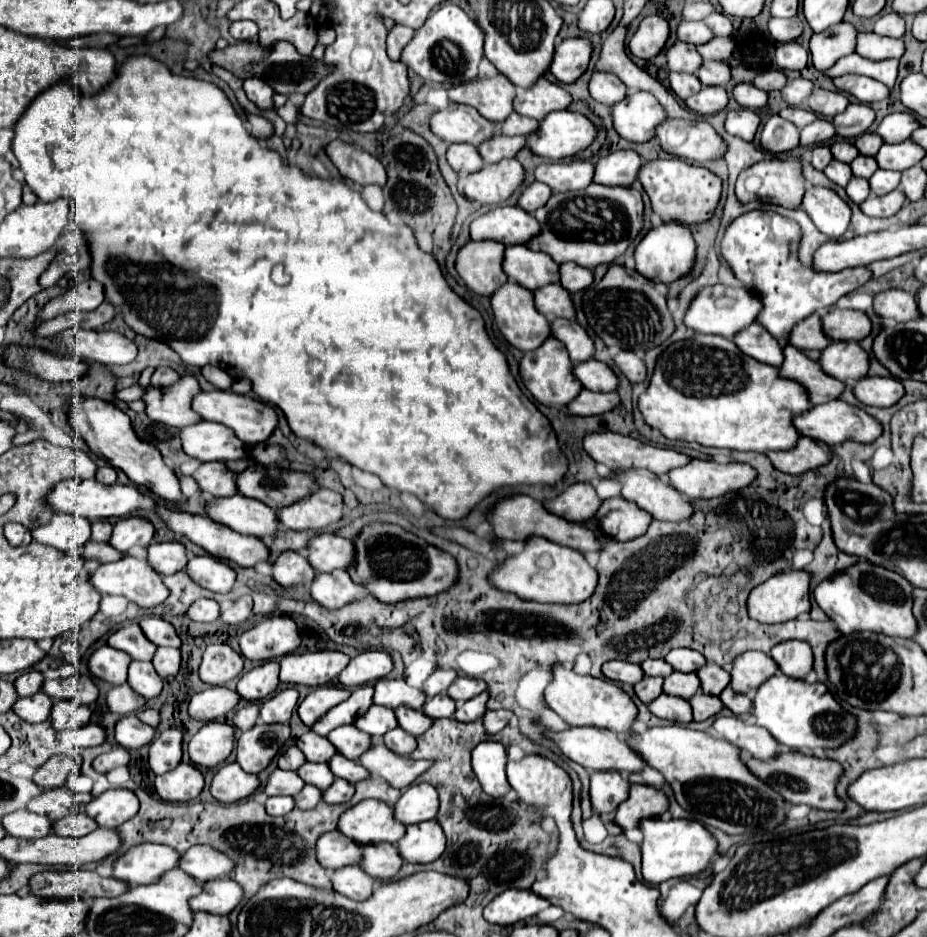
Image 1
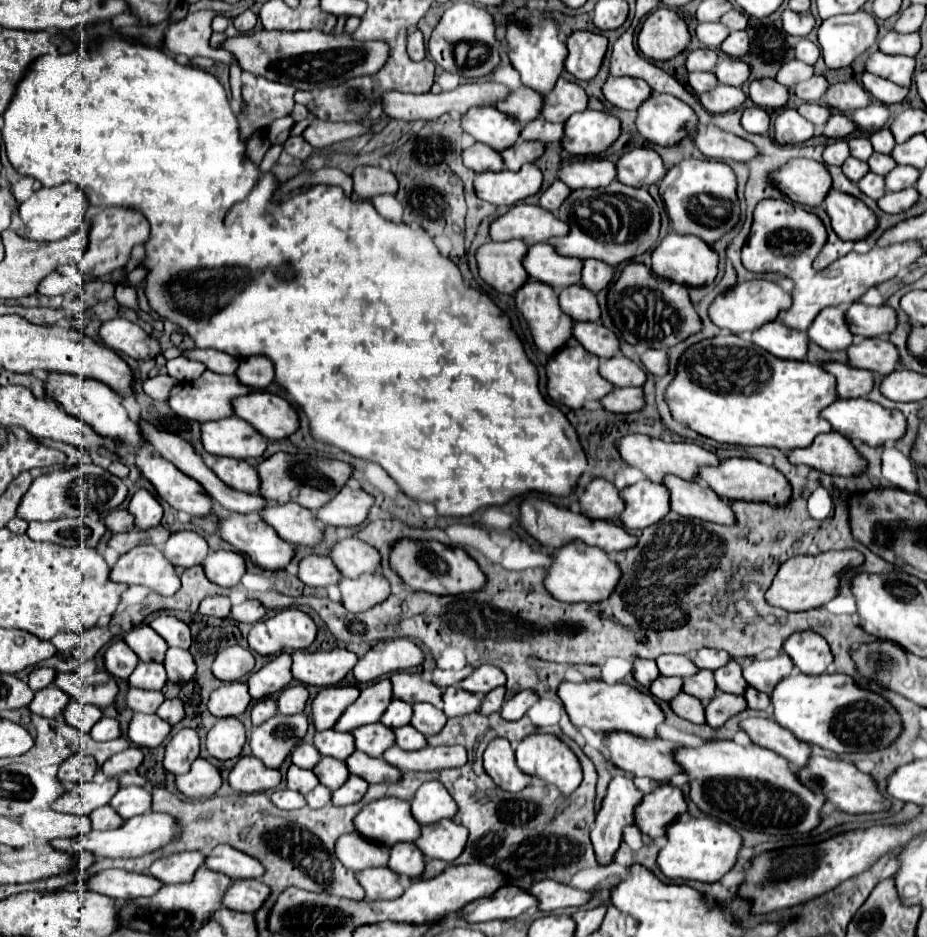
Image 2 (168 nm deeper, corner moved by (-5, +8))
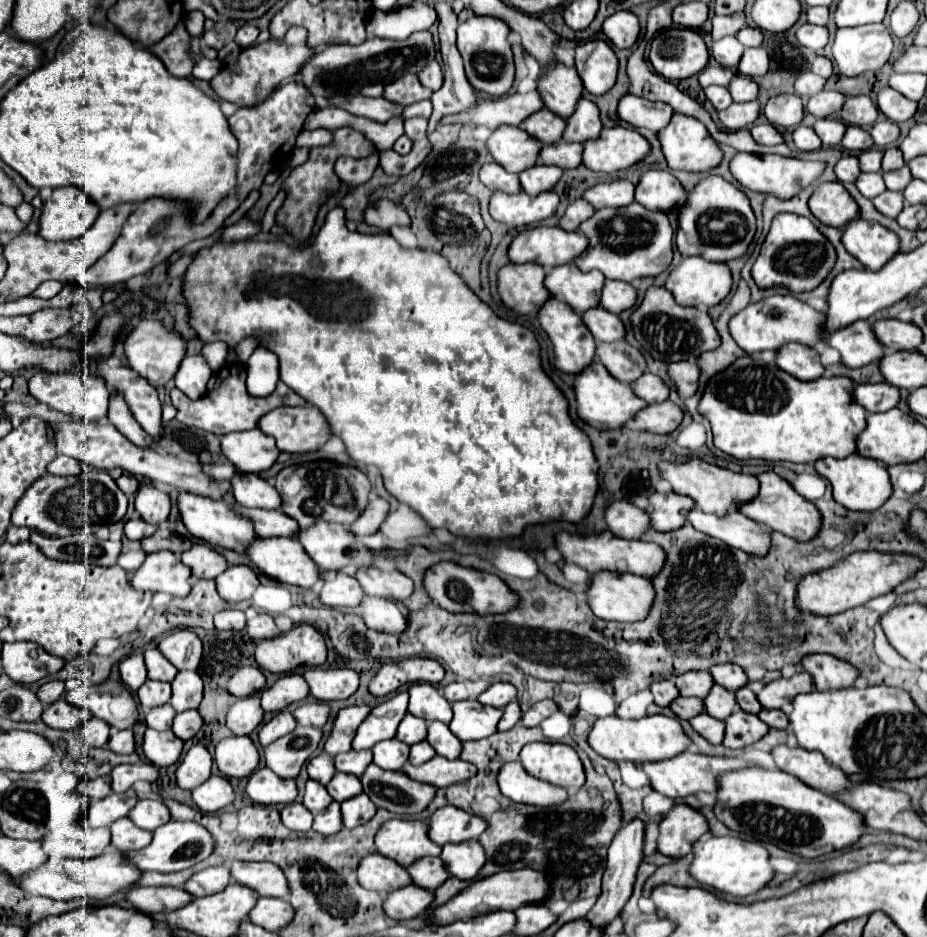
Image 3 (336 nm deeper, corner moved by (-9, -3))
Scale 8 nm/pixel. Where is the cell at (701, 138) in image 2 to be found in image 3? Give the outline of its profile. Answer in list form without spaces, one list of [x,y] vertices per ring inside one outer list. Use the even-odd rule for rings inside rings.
[[[736,153],[736,157],[730,161],[730,171],[736,177],[738,183],[742,183],[746,189],[774,195],[778,199],[792,199],[800,191],[808,189],[826,169],[824,161],[802,161],[796,157],[782,157],[782,155],[752,155],[752,153]]]

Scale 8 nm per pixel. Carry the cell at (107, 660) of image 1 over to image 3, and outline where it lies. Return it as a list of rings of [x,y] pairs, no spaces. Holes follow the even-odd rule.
[[[134,653],[130,657],[126,657],[120,663],[120,675],[122,681],[132,689],[138,691],[140,685],[146,681],[146,665],[144,665],[144,657],[140,653]]]

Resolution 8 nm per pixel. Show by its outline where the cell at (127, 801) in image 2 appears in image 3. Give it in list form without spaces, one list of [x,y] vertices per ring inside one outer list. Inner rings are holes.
[[[142,799],[136,803],[136,807],[128,815],[138,827],[154,831],[156,827],[164,825],[170,821],[170,811],[162,801],[152,801],[152,799]]]

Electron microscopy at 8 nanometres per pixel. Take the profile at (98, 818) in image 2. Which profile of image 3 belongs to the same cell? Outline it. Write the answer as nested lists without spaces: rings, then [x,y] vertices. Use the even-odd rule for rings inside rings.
[[[128,817],[118,819],[112,827],[112,847],[118,851],[136,851],[152,841],[152,831],[136,827]]]

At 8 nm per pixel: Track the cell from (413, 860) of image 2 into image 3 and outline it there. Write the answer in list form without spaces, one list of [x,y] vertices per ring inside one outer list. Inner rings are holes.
[[[422,857],[408,867],[408,873],[414,879],[414,885],[424,889],[438,889],[450,875],[444,873],[444,861],[440,857]]]

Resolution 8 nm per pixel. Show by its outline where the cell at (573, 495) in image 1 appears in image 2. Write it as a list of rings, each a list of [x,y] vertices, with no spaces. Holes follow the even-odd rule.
[[[604,478],[592,480],[582,492],[578,504],[580,512],[592,520],[610,520],[624,510],[624,502],[618,490]]]

